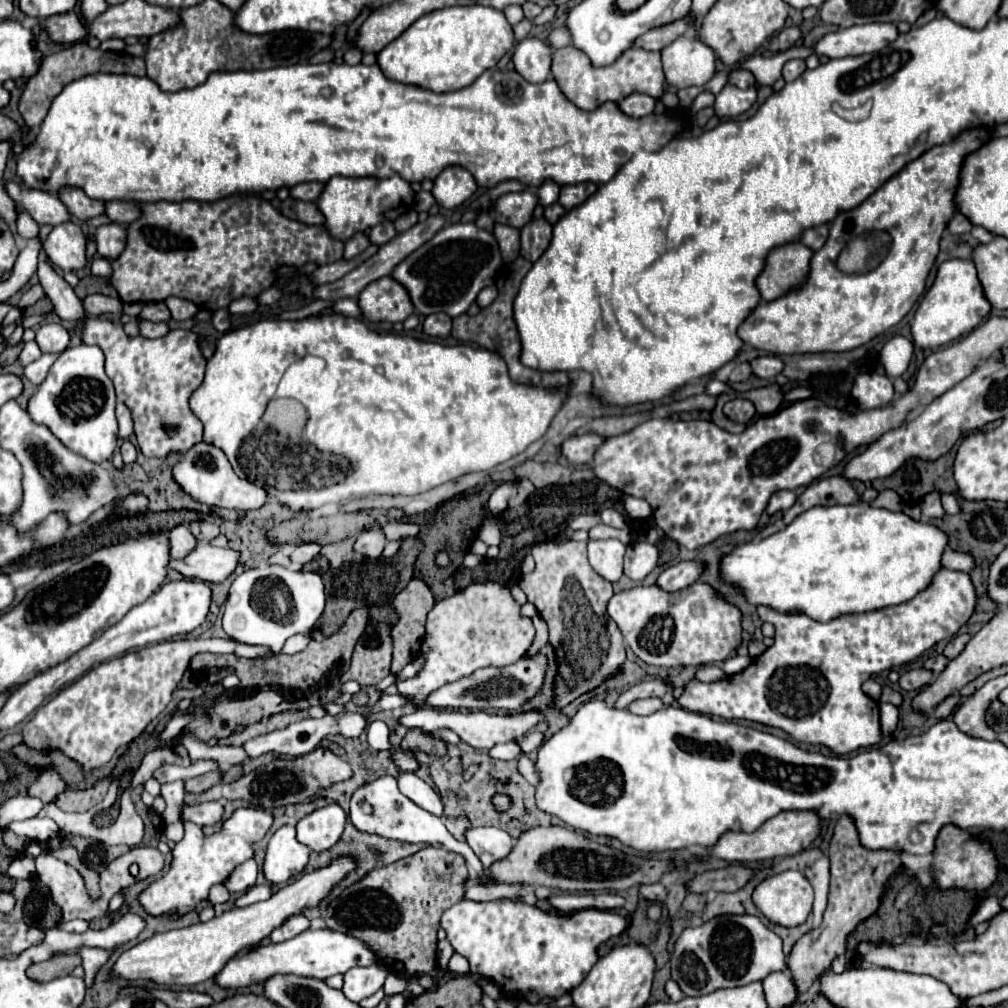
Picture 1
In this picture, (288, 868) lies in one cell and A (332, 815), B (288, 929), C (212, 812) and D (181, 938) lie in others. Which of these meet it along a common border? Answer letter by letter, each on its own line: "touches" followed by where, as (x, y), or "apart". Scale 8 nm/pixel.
A: touches (299, 840)
B: apart
C: apart
D: touches (289, 880)

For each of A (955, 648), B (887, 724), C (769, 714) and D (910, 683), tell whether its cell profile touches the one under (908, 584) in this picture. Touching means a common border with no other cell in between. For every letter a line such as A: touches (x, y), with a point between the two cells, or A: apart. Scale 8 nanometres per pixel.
A: apart
B: apart
C: touches (853, 612)
D: apart

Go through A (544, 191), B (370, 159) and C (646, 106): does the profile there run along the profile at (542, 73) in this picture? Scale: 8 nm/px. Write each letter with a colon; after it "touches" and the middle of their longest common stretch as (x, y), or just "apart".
A: apart
B: touches (528, 80)
C: apart

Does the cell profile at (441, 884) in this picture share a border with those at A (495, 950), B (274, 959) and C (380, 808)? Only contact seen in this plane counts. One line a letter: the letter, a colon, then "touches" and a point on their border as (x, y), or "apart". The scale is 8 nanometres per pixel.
A: touches (448, 908)
B: touches (356, 938)
C: touches (453, 852)

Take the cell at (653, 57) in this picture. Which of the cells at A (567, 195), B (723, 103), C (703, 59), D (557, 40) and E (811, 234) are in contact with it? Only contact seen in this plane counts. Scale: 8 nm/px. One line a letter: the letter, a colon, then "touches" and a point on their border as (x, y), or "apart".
A: apart
B: apart
C: touches (663, 68)
D: touches (561, 48)
E: apart

